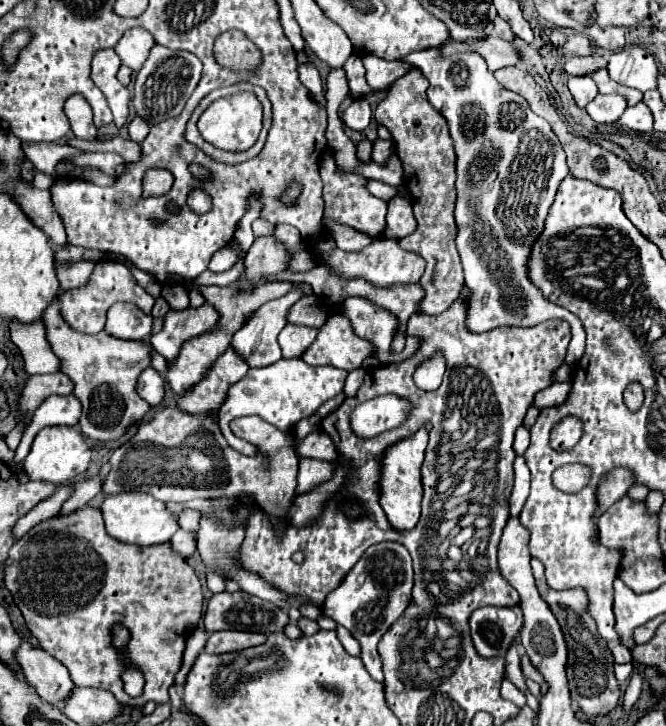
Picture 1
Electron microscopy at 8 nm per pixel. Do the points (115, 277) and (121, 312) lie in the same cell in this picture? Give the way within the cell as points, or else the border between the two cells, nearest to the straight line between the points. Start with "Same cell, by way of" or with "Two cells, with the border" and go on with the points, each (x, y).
Two cells, with the border (104, 331), (107, 312), (114, 303), (130, 302), (131, 304), (135, 304), (135, 306), (138, 306), (143, 312), (145, 312), (145, 314), (150, 314)

